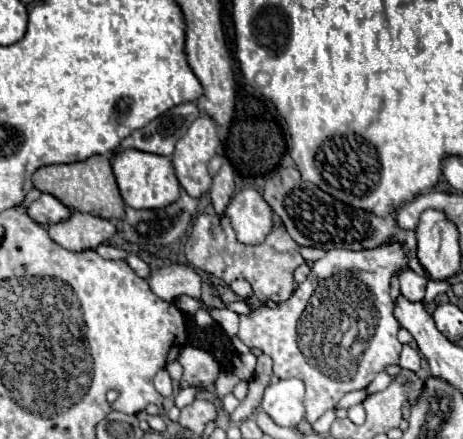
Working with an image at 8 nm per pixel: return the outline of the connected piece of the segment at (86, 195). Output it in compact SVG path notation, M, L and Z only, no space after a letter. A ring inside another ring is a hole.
M91 156L85 162L75 164L57 164L57 166L43 166L33 174L33 184L39 192L47 192L61 200L67 208L75 212L89 212L93 216L105 220L121 220L123 218L123 198L119 194L111 162L105 156Z

